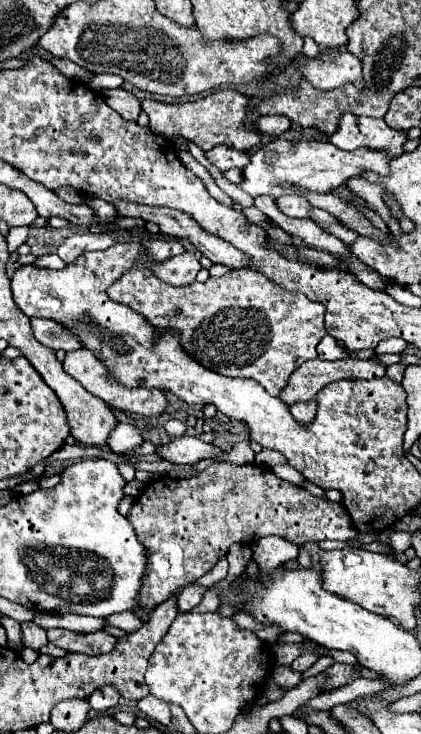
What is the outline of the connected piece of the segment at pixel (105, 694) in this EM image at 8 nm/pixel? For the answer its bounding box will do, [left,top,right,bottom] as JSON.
[88,686,120,712]

